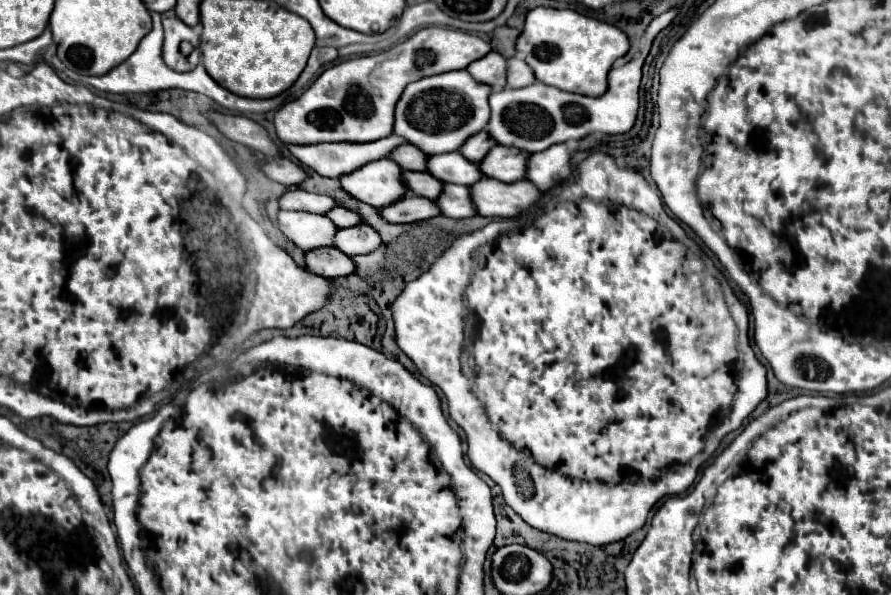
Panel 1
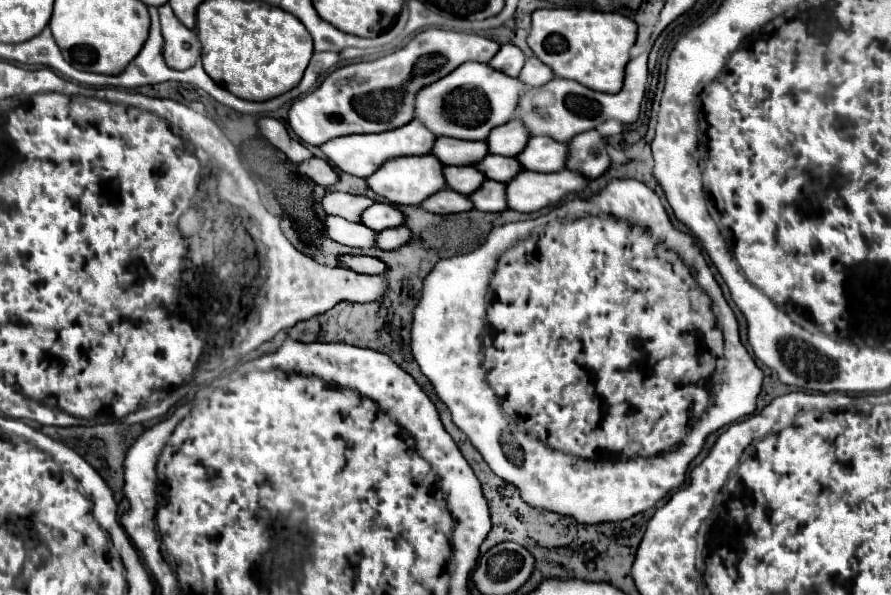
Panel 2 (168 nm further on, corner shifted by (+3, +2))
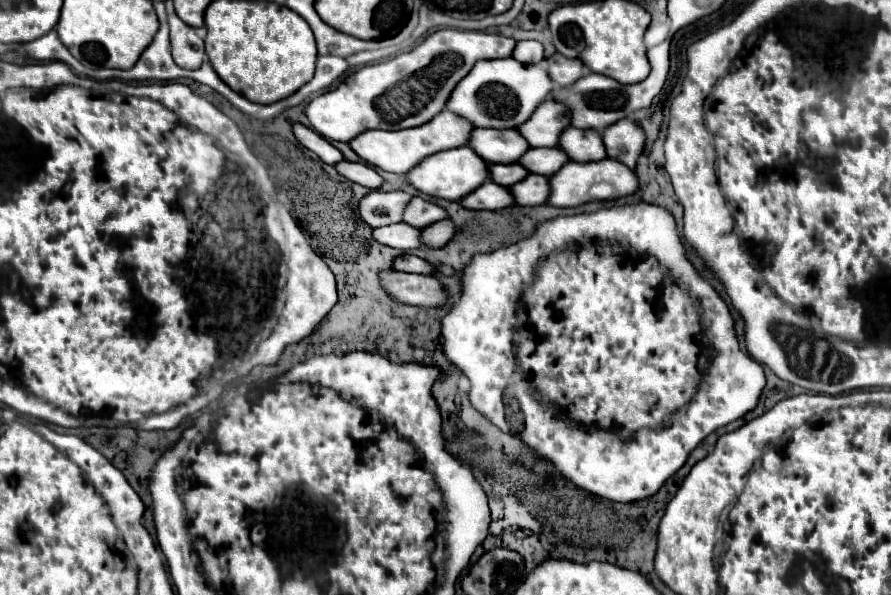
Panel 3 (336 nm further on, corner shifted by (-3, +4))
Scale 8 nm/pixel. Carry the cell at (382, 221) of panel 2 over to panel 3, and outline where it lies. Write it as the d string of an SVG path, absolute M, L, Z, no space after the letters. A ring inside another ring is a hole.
M420 196L412 198L412 202L408 204L408 208L404 212L404 222L418 226L418 228L426 228L426 226L430 226L438 220L444 220L444 218L448 218L448 212L442 206L422 200Z

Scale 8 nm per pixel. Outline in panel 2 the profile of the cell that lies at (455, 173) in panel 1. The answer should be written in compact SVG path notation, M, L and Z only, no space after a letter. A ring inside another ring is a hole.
M488 154L478 164L474 164L474 168L482 168L482 172L486 172L486 178L498 180L498 182L510 180L510 178L514 178L522 170L520 164L514 158L492 156L492 154Z

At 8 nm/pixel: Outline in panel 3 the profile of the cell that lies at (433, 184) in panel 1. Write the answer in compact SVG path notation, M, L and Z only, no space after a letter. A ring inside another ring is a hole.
M490 164L490 180L496 182L496 184L502 184L502 186L512 186L516 182L522 182L530 172L522 166L522 164Z

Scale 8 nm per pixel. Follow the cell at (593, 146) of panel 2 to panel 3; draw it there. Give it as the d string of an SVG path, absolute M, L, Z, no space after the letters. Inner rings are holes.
M624 118L602 132L608 158L636 168L636 160L644 150L646 134L636 120Z

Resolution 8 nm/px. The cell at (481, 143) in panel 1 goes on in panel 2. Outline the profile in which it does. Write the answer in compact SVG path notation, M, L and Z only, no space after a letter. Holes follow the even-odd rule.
M510 120L498 128L490 130L490 136L484 140L492 154L500 156L514 156L518 154L528 140L526 128L518 120Z

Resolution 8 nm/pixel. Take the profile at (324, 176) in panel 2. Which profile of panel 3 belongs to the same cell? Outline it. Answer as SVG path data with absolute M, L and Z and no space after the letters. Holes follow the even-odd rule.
M344 160L344 162L336 164L336 166L338 166L338 172L342 176L346 176L350 182L358 182L358 184L374 188L374 190L378 190L384 184L384 178L368 164L354 164L354 162Z

